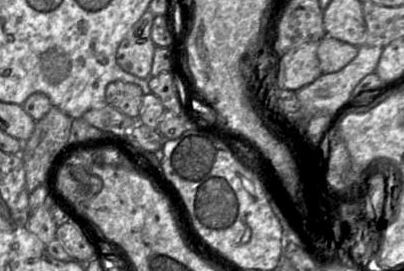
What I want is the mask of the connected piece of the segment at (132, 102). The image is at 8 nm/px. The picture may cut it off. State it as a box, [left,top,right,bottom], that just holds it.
[105,81,143,119]

